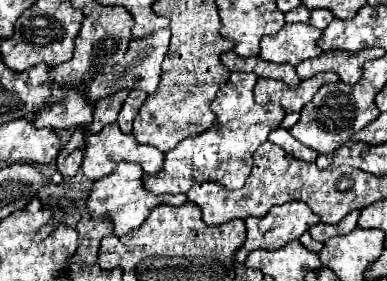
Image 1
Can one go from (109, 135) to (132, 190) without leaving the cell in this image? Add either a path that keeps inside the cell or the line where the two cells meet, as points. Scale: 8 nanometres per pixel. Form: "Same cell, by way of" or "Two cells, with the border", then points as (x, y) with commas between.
Two cells, with the border (90, 182), (102, 179), (104, 176), (112, 173), (113, 169), (116, 169), (116, 166), (123, 161), (139, 164), (143, 175)

